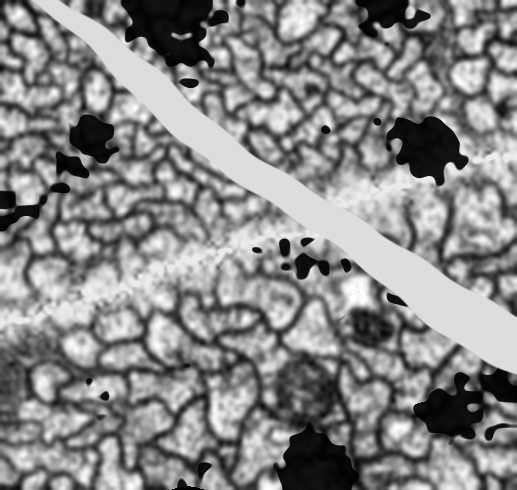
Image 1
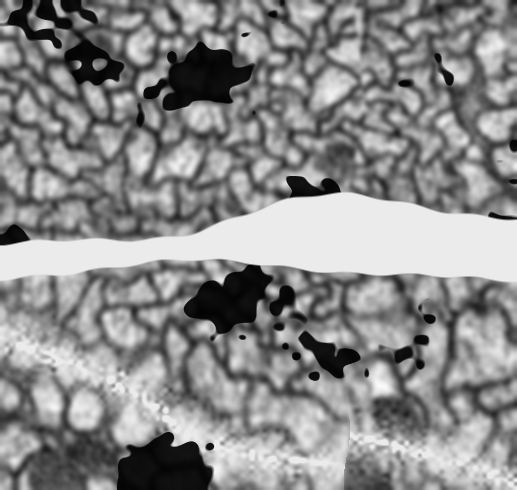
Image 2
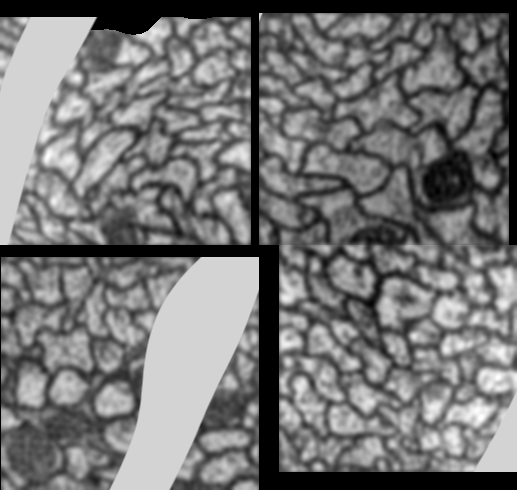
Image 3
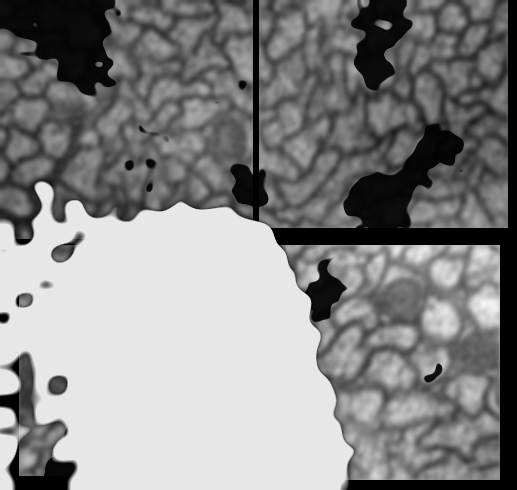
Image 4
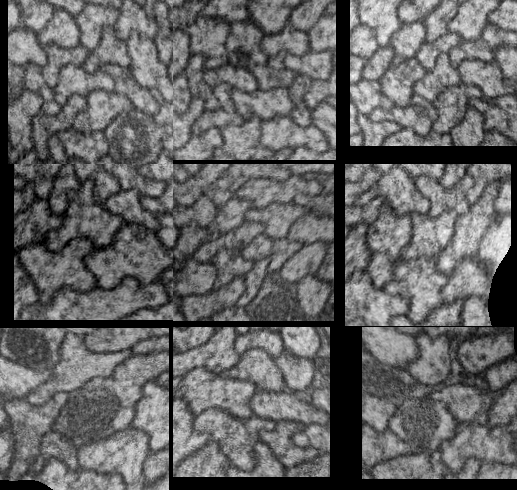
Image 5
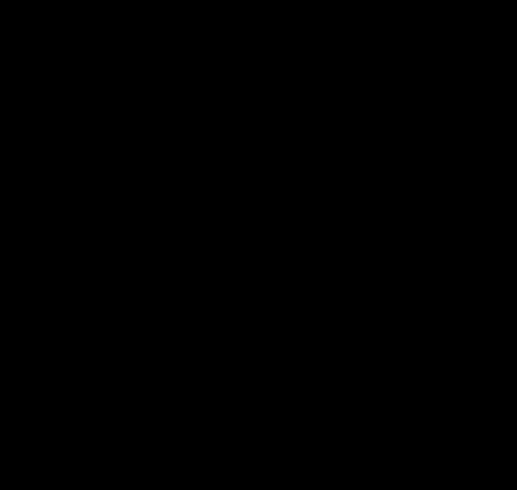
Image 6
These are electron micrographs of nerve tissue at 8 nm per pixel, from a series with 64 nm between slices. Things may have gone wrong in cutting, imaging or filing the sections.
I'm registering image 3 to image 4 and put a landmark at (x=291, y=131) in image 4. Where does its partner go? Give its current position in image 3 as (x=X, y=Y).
(x=57, y=239)

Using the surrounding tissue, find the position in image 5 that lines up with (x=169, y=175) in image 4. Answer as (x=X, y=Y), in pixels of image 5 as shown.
(x=82, y=169)

